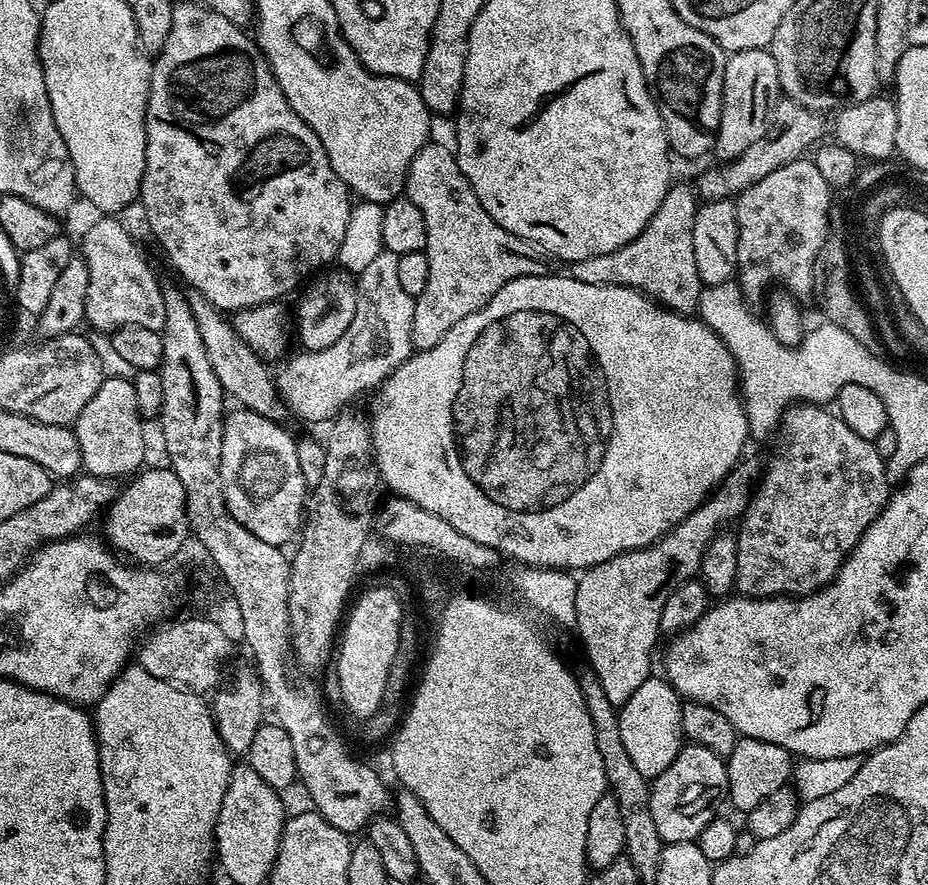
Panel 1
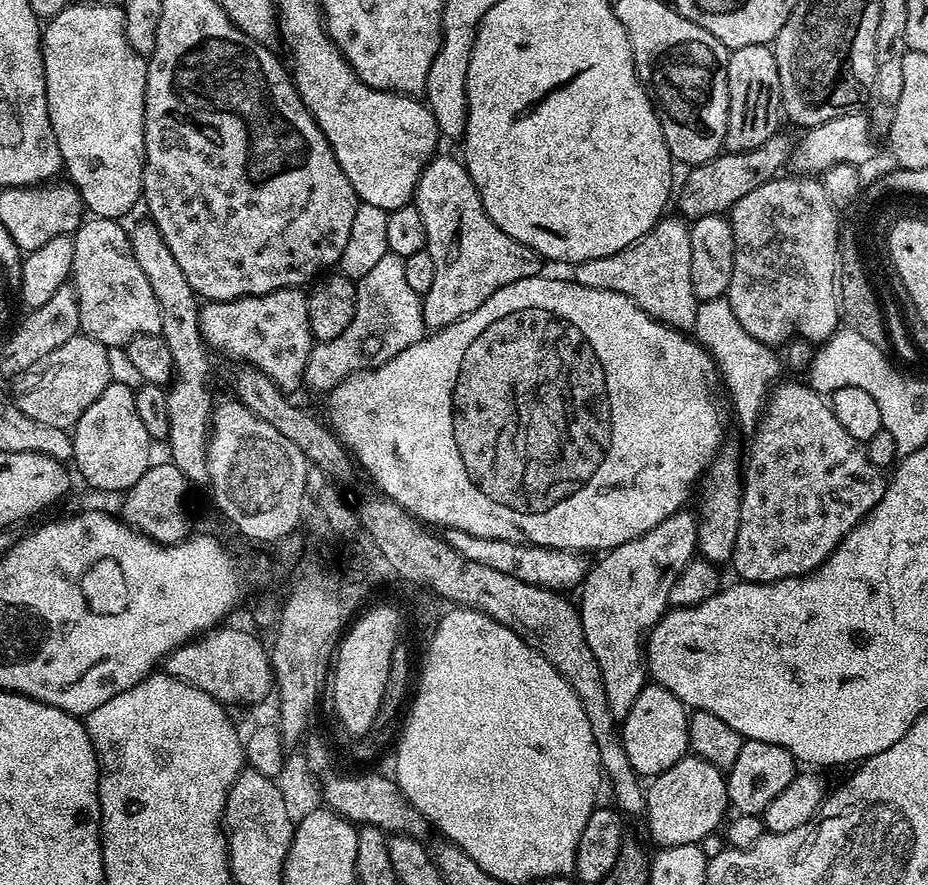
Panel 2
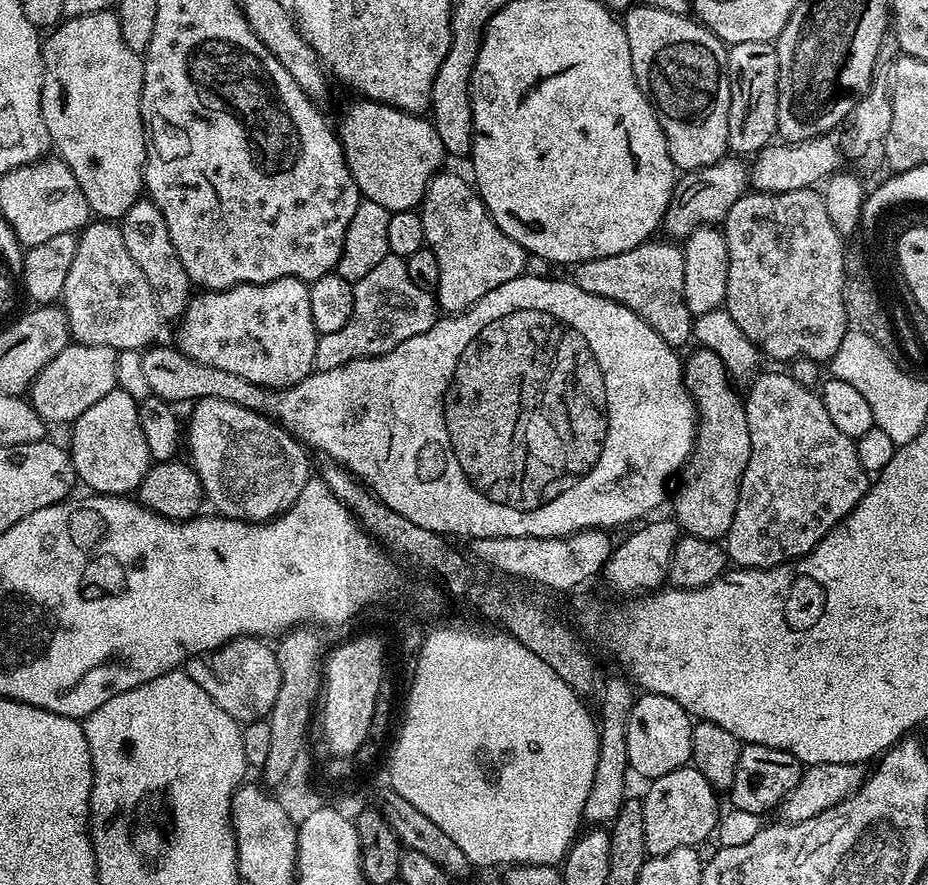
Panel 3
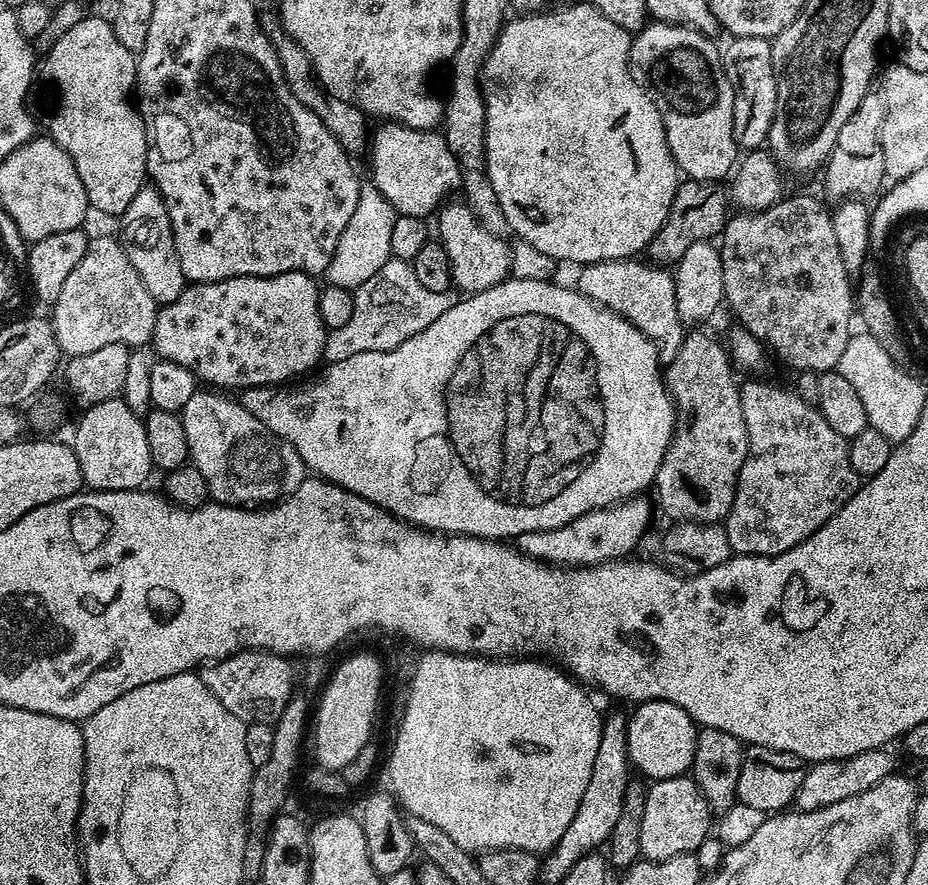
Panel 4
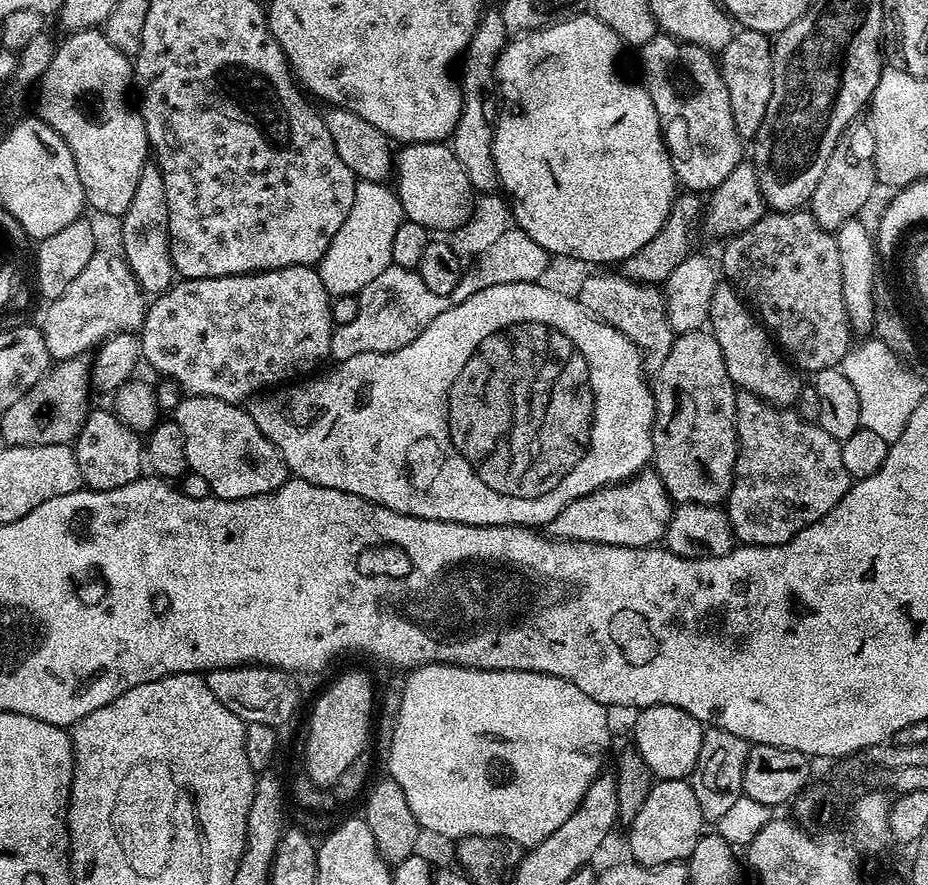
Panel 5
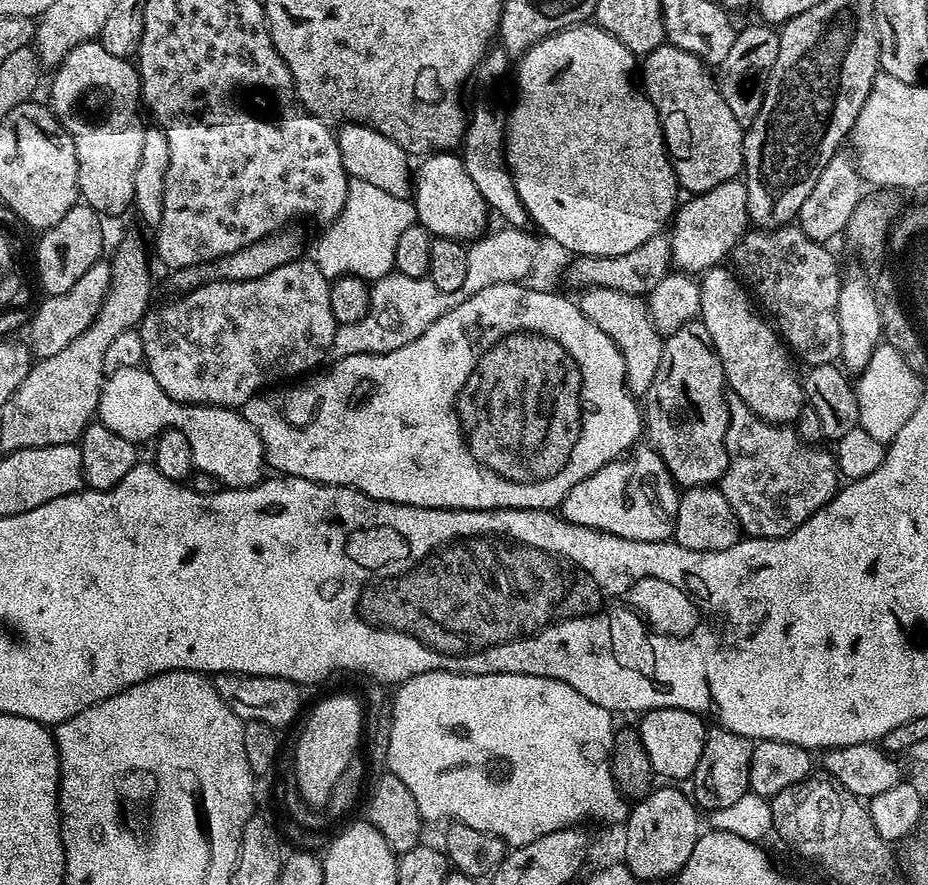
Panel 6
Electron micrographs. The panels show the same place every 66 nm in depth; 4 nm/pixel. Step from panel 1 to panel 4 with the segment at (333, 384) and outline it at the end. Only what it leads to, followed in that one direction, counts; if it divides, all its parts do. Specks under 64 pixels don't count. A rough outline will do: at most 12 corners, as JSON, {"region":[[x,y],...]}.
{"region":[[389,258],[355,289],[323,359],[394,350],[452,303]]}

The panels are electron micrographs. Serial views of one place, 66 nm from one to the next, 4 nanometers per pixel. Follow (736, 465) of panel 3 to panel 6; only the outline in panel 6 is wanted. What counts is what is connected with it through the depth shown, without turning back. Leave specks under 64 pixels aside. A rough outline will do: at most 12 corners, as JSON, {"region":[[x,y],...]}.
{"region":[[699,318],[667,337],[642,404],[681,489],[719,485],[730,422]]}

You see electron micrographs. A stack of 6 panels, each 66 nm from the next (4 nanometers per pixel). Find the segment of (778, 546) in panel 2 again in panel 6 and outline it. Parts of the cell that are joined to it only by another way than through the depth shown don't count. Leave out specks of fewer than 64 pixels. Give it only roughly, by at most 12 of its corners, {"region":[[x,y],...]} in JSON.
{"region":[[728,396],[718,485],[777,540],[842,484],[836,457]]}

